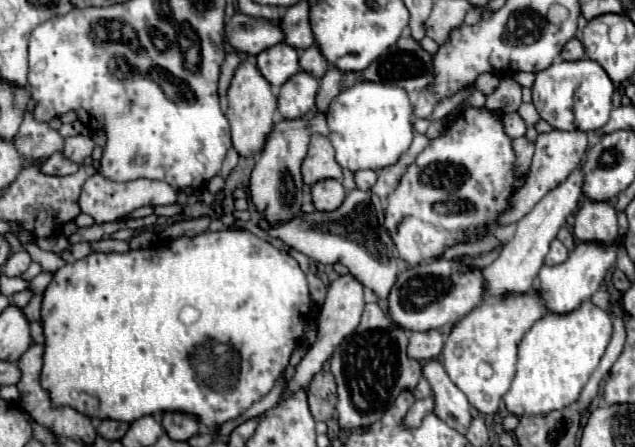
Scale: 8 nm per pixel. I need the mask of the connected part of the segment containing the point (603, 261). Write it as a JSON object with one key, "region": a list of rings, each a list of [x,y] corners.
{"region":[[[617,241],[611,247],[603,247],[599,243],[577,243],[573,253],[569,253],[569,259],[547,267],[543,265],[537,275],[537,287],[535,293],[541,297],[547,313],[553,315],[567,315],[581,307],[583,301],[589,301],[595,289],[599,289],[605,273],[615,265],[617,261]]]}

